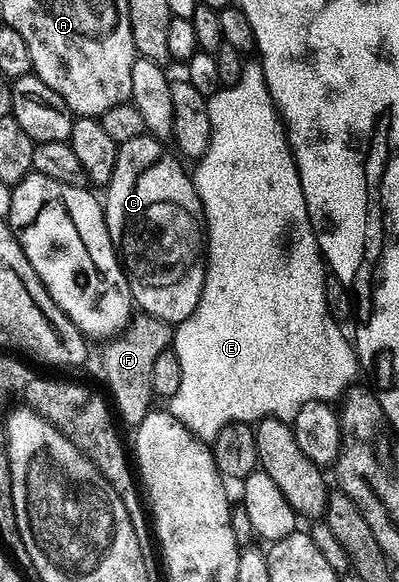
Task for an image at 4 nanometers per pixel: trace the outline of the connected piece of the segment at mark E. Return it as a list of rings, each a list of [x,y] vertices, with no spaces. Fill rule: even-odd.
[[[258,62],[244,63],[241,70],[241,78],[237,82],[220,87],[219,91],[207,97],[207,109],[209,110],[209,126],[211,127],[211,141],[207,147],[207,153],[193,168],[195,189],[199,195],[199,201],[203,207],[205,221],[205,259],[207,273],[201,290],[201,298],[189,314],[174,329],[173,351],[177,354],[177,362],[181,362],[181,386],[177,394],[169,398],[169,411],[171,415],[178,416],[179,421],[204,442],[214,442],[217,434],[226,424],[251,424],[263,419],[264,416],[276,416],[278,420],[294,422],[297,418],[297,410],[305,406],[305,402],[314,400],[326,400],[335,402],[340,399],[352,387],[355,375],[360,375],[359,358],[355,355],[352,341],[343,333],[344,329],[329,314],[327,309],[327,281],[328,269],[325,261],[319,253],[319,243],[315,237],[315,231],[311,229],[311,219],[305,206],[305,194],[301,190],[301,178],[297,174],[295,159],[291,153],[291,147],[287,141],[287,130],[279,119],[279,110],[276,108],[273,98],[269,94],[269,86],[265,82],[263,66]],[[267,360],[275,360],[275,376],[267,380]]]

